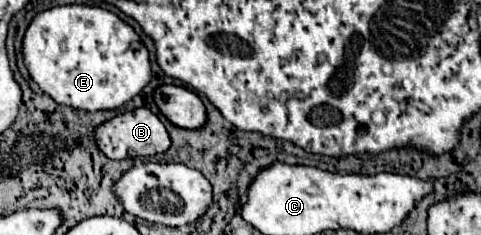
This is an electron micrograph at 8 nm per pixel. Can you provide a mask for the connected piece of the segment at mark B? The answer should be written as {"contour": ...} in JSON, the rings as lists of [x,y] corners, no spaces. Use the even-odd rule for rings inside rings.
{"contour":[[[146,107],[130,111],[130,113],[122,113],[106,123],[102,123],[96,129],[96,141],[100,151],[110,157],[110,159],[138,159],[138,157],[152,157],[156,153],[164,153],[170,147],[170,135],[166,131],[166,127],[162,125],[162,121],[148,111]]]}

